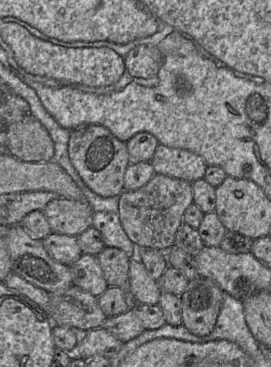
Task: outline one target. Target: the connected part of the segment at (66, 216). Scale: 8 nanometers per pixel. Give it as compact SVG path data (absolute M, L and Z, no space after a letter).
M58 197L42 212L53 233L78 237L93 224L94 211L86 201Z

